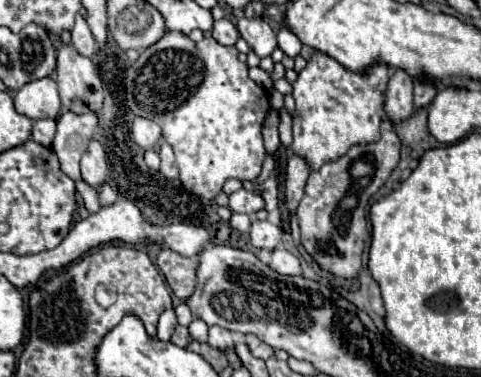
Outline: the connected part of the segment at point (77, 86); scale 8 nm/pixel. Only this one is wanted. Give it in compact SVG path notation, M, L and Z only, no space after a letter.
M61 45L57 53L57 71L55 83L59 85L59 97L65 109L83 115L83 113L97 113L103 107L103 81L93 65L91 59L81 57L73 45Z

